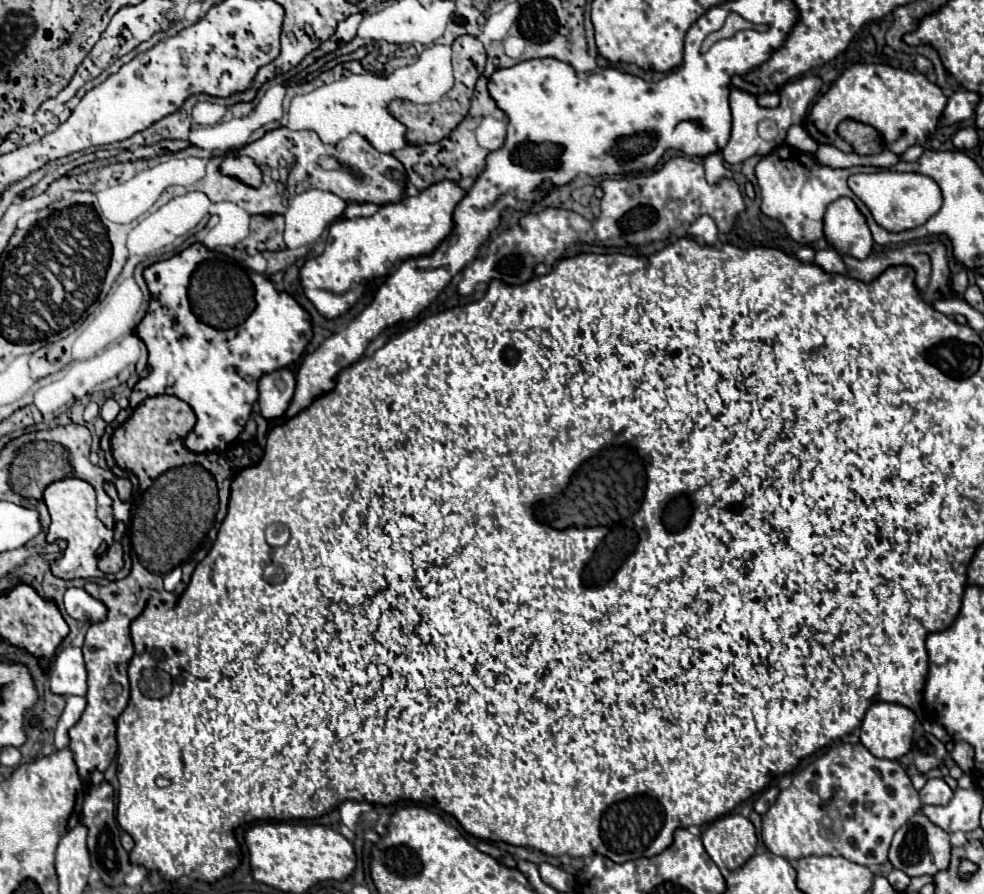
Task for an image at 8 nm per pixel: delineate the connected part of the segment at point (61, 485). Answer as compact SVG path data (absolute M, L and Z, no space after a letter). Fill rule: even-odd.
M64 478L64 480L58 480L58 482L52 482L46 490L44 490L44 502L48 506L48 512L52 516L52 524L48 528L48 534L46 534L46 540L66 540L68 542L68 548L66 552L62 554L62 558L58 558L56 562L52 562L52 574L54 576L62 576L66 580L72 580L72 578L90 578L90 576L104 576L98 566L96 566L96 550L100 548L102 542L108 542L113 544L114 540L114 528L106 528L104 522L96 516L96 492L94 488L86 482L86 480L78 480L78 478Z

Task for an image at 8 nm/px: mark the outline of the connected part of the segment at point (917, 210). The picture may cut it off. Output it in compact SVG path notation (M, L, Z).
M872 172L872 174L852 174L848 178L848 186L854 190L854 194L870 208L874 220L890 230L890 232L902 232L908 228L922 226L930 216L934 216L942 206L942 190L924 174L914 172Z

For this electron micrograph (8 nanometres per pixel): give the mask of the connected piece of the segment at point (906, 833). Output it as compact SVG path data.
M918 812L894 834L888 858L894 864L894 868L906 872L908 876L922 876L922 874L934 876L936 872L948 868L950 848L952 846L950 846L948 832L944 832L938 826L934 826L922 812Z

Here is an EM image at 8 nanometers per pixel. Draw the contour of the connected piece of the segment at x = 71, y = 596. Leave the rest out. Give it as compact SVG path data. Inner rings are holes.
M68 588L64 594L64 608L66 612L80 622L102 622L106 620L106 606L86 594L84 588Z

